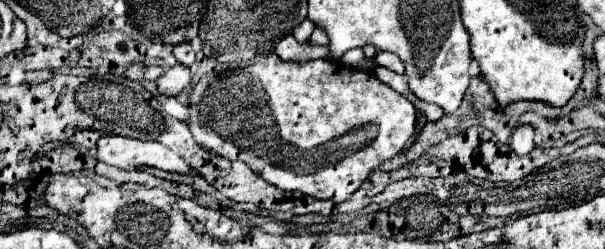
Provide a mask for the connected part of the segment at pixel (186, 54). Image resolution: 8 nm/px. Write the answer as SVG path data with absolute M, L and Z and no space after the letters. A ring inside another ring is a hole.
M189 42L177 44L177 46L173 48L173 54L175 54L177 62L181 62L181 64L185 64L185 66L191 66L191 64L195 62L195 52L193 52L193 48L191 48Z

